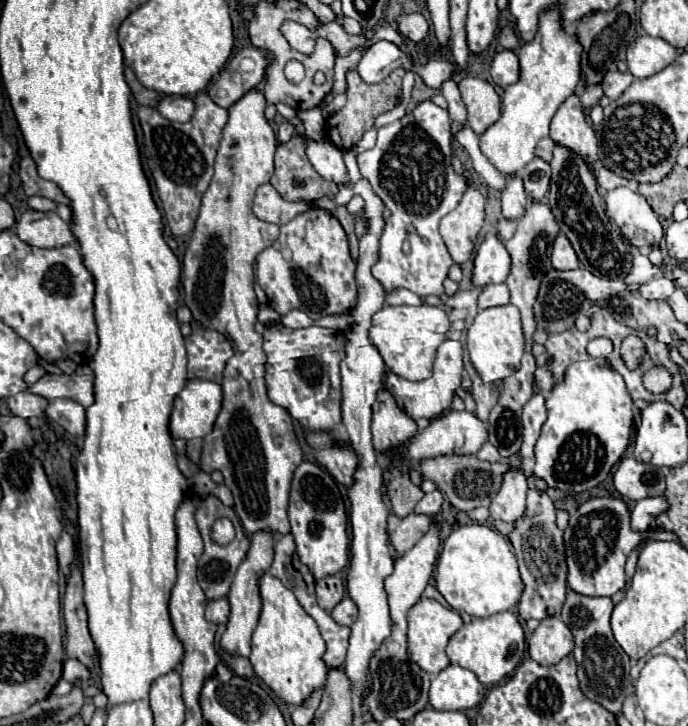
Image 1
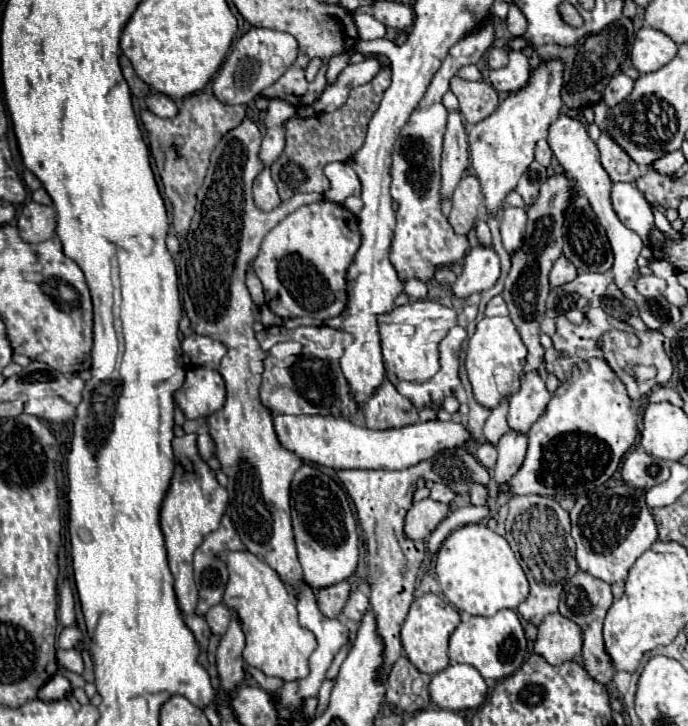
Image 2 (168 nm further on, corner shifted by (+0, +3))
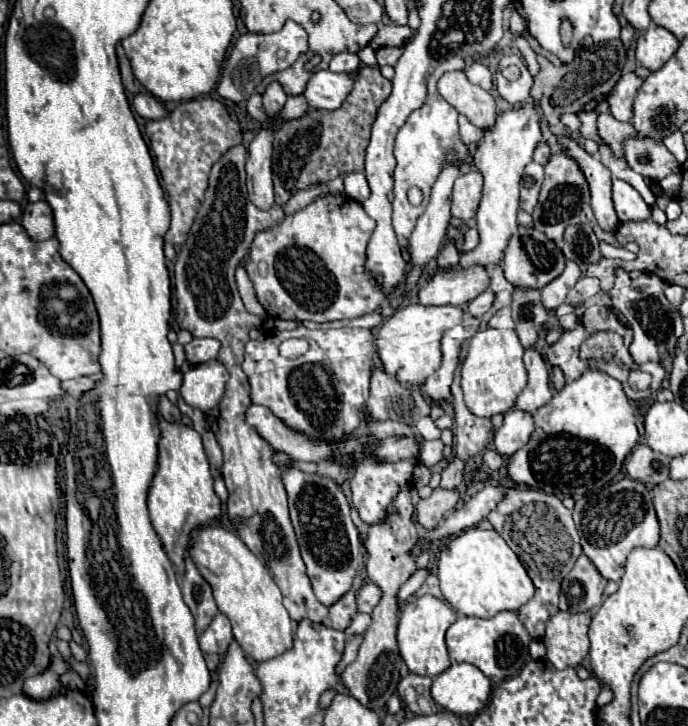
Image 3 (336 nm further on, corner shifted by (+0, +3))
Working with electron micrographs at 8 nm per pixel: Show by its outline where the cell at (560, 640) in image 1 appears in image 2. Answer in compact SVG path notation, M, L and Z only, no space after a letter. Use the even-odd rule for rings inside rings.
M551 613L539 625L535 653L539 653L551 665L561 665L577 657L581 653L581 645L581 627L559 613Z

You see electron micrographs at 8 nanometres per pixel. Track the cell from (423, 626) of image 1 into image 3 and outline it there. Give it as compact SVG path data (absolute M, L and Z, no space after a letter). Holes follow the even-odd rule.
M423 595L407 601L401 607L401 619L399 619L397 629L397 643L399 653L409 667L411 673L417 675L439 675L449 667L449 655L447 655L447 645L445 645L445 631L449 625L457 619L457 613L443 603L441 599L433 595Z

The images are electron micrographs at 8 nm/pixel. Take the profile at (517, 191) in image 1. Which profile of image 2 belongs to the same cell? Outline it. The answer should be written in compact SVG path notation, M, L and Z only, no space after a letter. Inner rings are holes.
M503 207L503 213L499 213L501 219L501 237L503 237L503 247L507 249L509 255L513 255L525 239L525 221L527 213L525 209L515 209L515 207Z

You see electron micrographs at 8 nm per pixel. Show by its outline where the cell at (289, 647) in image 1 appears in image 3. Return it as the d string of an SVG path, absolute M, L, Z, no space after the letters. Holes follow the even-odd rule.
M203 527L193 531L191 541L191 557L201 575L211 583L217 607L229 617L235 641L241 645L245 655L255 663L263 663L289 651L293 645L295 623L291 621L283 605L281 589L275 585L265 563L255 557L235 533L221 527Z

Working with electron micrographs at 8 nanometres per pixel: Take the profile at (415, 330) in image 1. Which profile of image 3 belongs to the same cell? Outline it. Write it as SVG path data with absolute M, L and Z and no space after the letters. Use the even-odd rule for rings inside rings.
M411 303L397 309L395 315L385 319L375 333L383 369L403 385L423 385L425 379L433 375L441 365L441 347L439 347L441 335L449 327L459 325L461 319L463 319L463 309L453 305L429 307L429 305Z

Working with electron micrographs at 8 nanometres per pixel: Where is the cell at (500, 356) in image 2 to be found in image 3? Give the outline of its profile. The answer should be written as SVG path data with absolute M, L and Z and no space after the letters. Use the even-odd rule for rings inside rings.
M487 327L477 331L469 341L467 357L461 365L461 387L465 403L471 413L479 417L491 417L495 413L505 413L513 407L517 395L527 385L527 373L523 367L523 345L515 329L493 329Z

